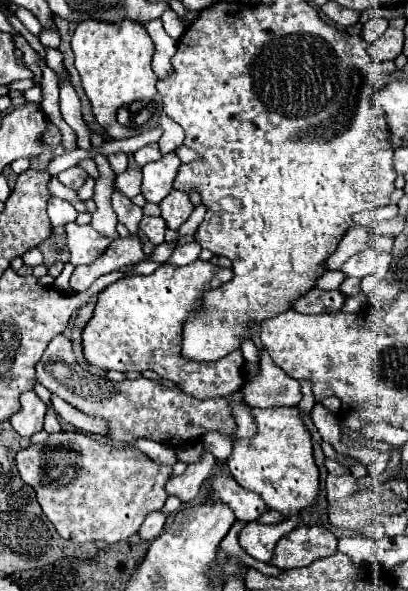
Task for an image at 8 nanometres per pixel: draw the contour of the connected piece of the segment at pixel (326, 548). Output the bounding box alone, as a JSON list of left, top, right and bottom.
[272,526,336,570]

